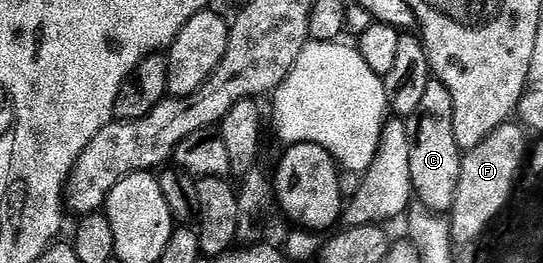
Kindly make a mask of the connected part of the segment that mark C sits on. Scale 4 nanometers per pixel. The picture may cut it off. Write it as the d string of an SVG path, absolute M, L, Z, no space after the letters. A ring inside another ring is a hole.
M431 79L425 86L425 94L421 97L419 111L413 117L413 127L410 129L409 165L414 188L414 199L422 207L436 213L447 214L455 207L455 195L459 189L459 175L463 157L457 146L457 138L453 138L453 98L449 90L439 80Z

